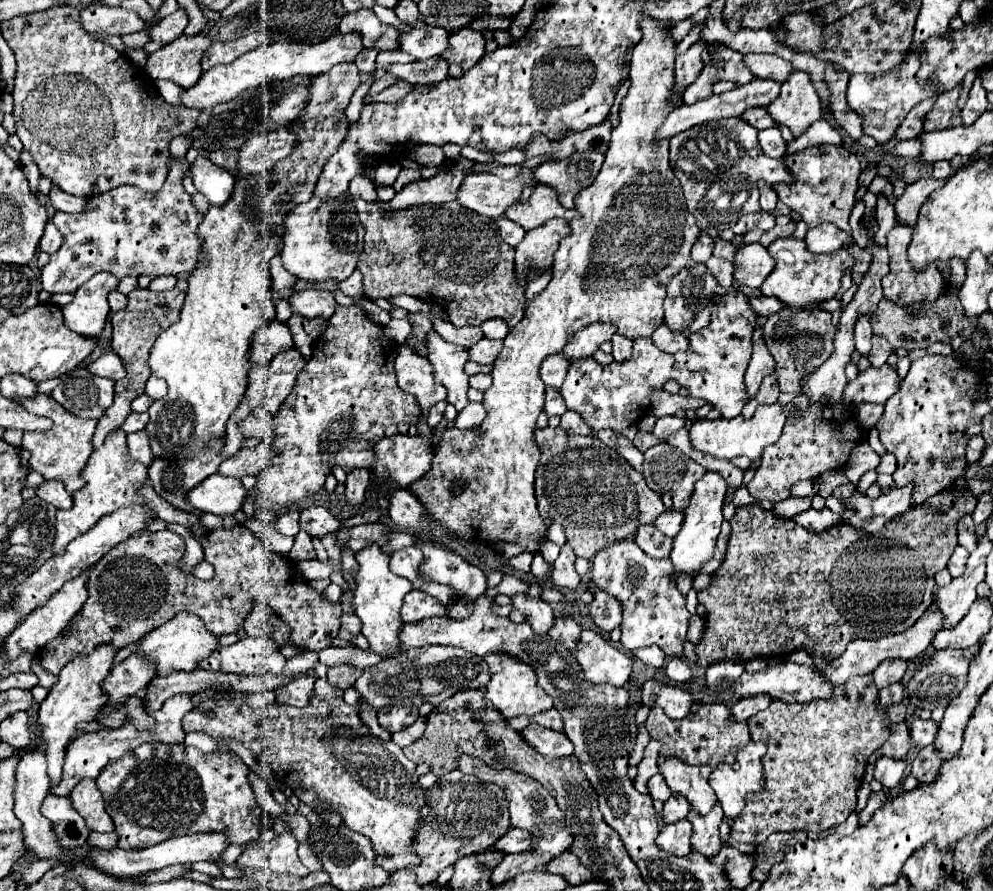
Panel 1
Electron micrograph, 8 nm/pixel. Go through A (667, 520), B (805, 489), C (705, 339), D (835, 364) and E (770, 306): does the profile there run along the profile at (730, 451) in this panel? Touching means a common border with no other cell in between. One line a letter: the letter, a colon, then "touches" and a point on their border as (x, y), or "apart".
A: apart
B: apart
C: touches (731, 418)
D: touches (780, 433)
E: apart

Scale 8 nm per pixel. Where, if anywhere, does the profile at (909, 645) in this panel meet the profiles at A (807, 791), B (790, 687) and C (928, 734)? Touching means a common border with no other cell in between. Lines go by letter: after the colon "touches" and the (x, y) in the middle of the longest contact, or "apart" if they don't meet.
A: touches (852, 677)
B: touches (827, 678)
C: apart

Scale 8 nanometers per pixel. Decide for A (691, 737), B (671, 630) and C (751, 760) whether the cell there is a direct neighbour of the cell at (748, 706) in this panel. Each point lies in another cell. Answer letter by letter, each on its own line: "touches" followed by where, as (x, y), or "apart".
A: touches (733, 718)
B: apart
C: apart

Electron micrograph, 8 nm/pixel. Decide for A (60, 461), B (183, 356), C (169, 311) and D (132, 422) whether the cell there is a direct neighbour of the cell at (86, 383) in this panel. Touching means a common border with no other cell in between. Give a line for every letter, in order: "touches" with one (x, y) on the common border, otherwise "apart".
A: touches (70, 411)
B: apart
C: touches (113, 400)
D: apart

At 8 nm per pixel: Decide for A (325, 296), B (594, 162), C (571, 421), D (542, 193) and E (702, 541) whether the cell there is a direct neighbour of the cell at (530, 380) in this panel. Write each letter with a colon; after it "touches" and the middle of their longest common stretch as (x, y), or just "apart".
A: apart
B: touches (590, 183)
C: apart
D: touches (577, 216)
E: apart

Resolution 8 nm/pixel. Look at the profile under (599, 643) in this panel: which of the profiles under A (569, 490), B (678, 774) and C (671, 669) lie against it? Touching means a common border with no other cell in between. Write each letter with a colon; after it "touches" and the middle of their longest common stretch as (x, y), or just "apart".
A: apart
B: apart
C: apart

